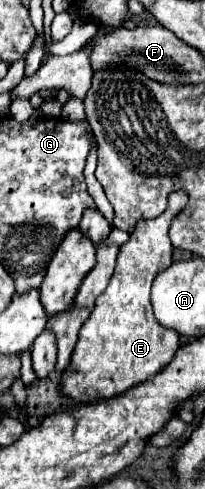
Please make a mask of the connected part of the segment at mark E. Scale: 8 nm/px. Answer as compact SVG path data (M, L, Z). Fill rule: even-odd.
M183 191L171 193L167 209L161 213L161 217L139 221L137 227L131 231L131 239L125 245L121 245L111 283L97 297L95 309L91 311L89 319L83 323L83 327L79 331L79 343L75 345L71 363L63 371L63 377L61 377L61 389L71 399L81 399L81 395L85 395L85 393L97 395L97 399L117 397L117 395L125 393L127 389L153 379L175 357L175 353L179 349L179 333L163 327L155 319L153 305L151 305L151 285L153 285L155 277L173 263L173 245L169 239L169 225L175 219L175 215L179 215L187 207L187 203L189 203L187 193L183 193Z

